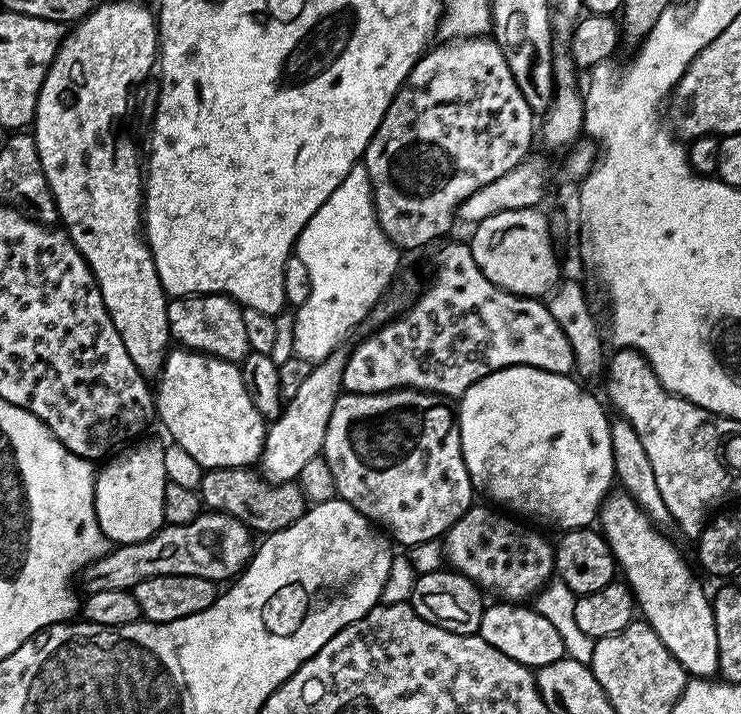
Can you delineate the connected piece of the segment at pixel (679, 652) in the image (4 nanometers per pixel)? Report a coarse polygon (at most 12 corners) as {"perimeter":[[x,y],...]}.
{"perimeter":[[623,490],[598,528],[689,677],[720,667],[712,601]]}

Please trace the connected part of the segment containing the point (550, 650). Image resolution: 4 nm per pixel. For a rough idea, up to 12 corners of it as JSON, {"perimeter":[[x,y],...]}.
{"perimeter":[[492,603],[478,635],[533,670],[565,659],[535,607]]}

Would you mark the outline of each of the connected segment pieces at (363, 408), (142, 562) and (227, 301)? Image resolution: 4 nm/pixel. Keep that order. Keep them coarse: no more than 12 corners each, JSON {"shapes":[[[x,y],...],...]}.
{"shapes":[[[344,392],[322,455],[397,545],[473,507],[436,392]],[[201,511],[113,547],[88,592],[154,576],[228,582],[254,551],[247,524]],[[231,296],[169,299],[177,345],[240,362],[250,351]]]}

